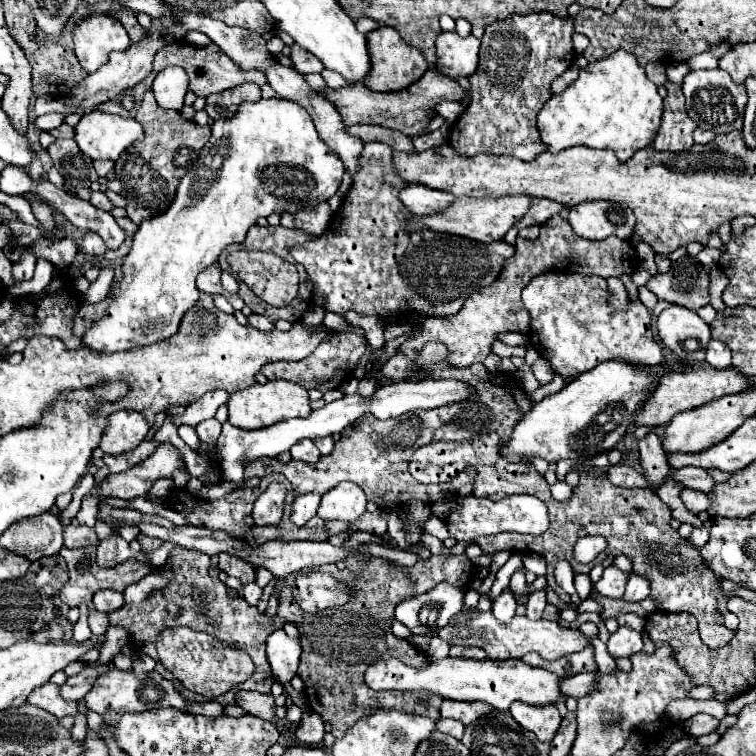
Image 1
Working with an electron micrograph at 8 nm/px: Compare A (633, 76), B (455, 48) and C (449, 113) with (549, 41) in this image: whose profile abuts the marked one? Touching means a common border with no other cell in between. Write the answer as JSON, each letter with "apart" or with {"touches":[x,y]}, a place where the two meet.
{"A":{"touches":[538,124]},"B":{"touches":[478,58]},"C":{"touches":[459,116]}}

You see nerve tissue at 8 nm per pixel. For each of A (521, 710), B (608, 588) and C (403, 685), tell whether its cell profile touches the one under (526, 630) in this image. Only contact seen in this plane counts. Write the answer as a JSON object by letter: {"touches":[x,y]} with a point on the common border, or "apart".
{"A":"apart","B":"apart","C":{"touches":[504,659]}}

